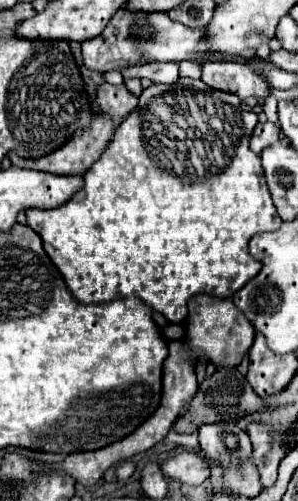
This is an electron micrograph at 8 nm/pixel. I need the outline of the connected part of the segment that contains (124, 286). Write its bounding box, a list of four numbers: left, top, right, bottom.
[26,91,282,324]

